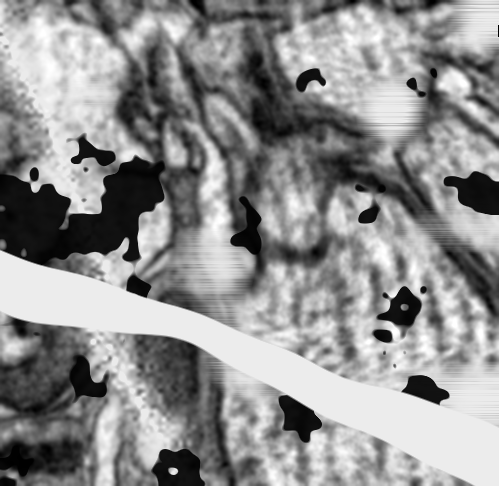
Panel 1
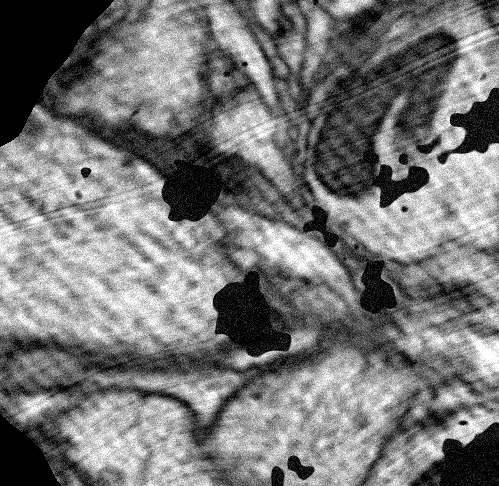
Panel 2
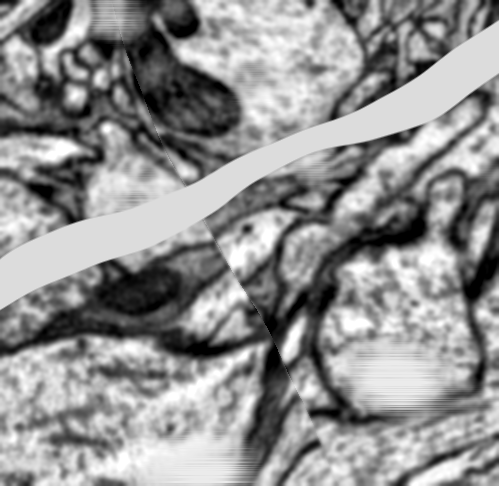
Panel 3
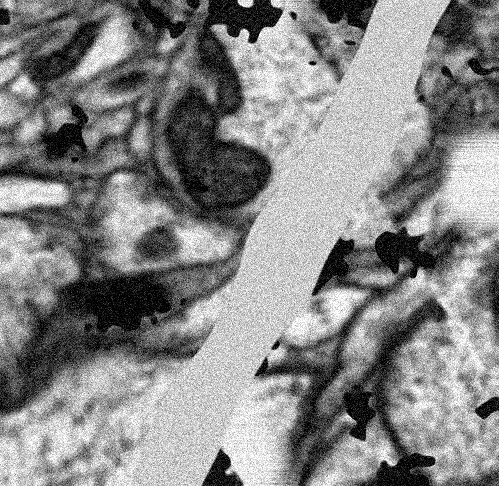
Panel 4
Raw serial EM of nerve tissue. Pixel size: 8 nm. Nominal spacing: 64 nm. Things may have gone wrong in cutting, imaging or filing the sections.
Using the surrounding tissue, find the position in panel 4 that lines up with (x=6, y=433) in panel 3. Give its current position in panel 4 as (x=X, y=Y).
(x=8, y=483)

